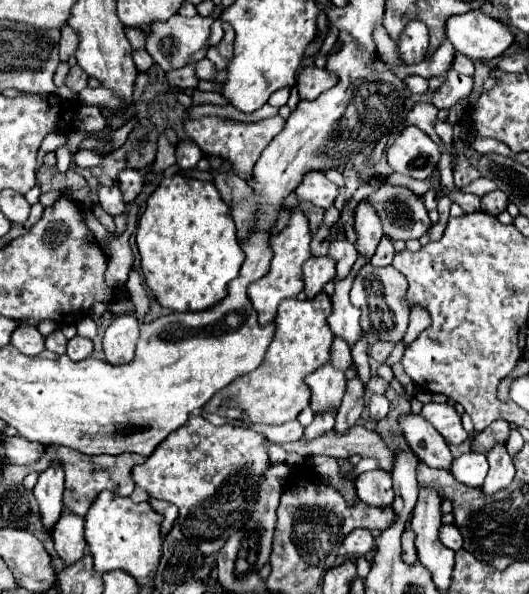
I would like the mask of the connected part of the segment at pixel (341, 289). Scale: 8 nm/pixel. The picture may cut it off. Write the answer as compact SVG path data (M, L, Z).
M358 256L349 276L345 276L341 280L333 280L335 292L331 294L331 314L327 316L327 322L333 330L333 334L347 340L349 346L355 346L357 338L361 336L361 326L359 326L361 312L349 302L349 290L365 262L365 258Z

